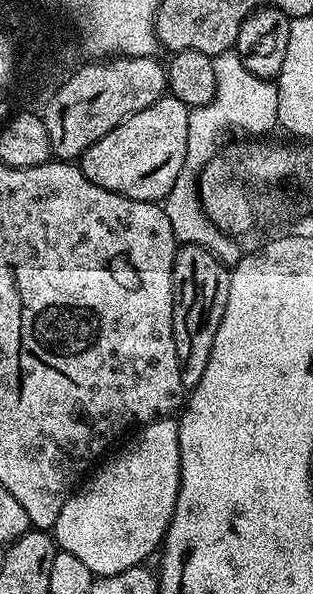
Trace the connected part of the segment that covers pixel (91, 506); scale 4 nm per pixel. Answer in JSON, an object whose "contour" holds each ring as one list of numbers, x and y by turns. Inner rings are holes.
{"contour":[[153,420,139,432,142,433,139,434,134,449,124,449,115,460,108,461,98,473,95,471,77,491,66,497,52,529,59,549,68,554,76,554,76,558,80,558,80,562,84,562,84,566,88,566,95,577,120,574,129,568,139,567,153,552,155,555,162,547,170,519,176,510,180,490,178,420]]}

